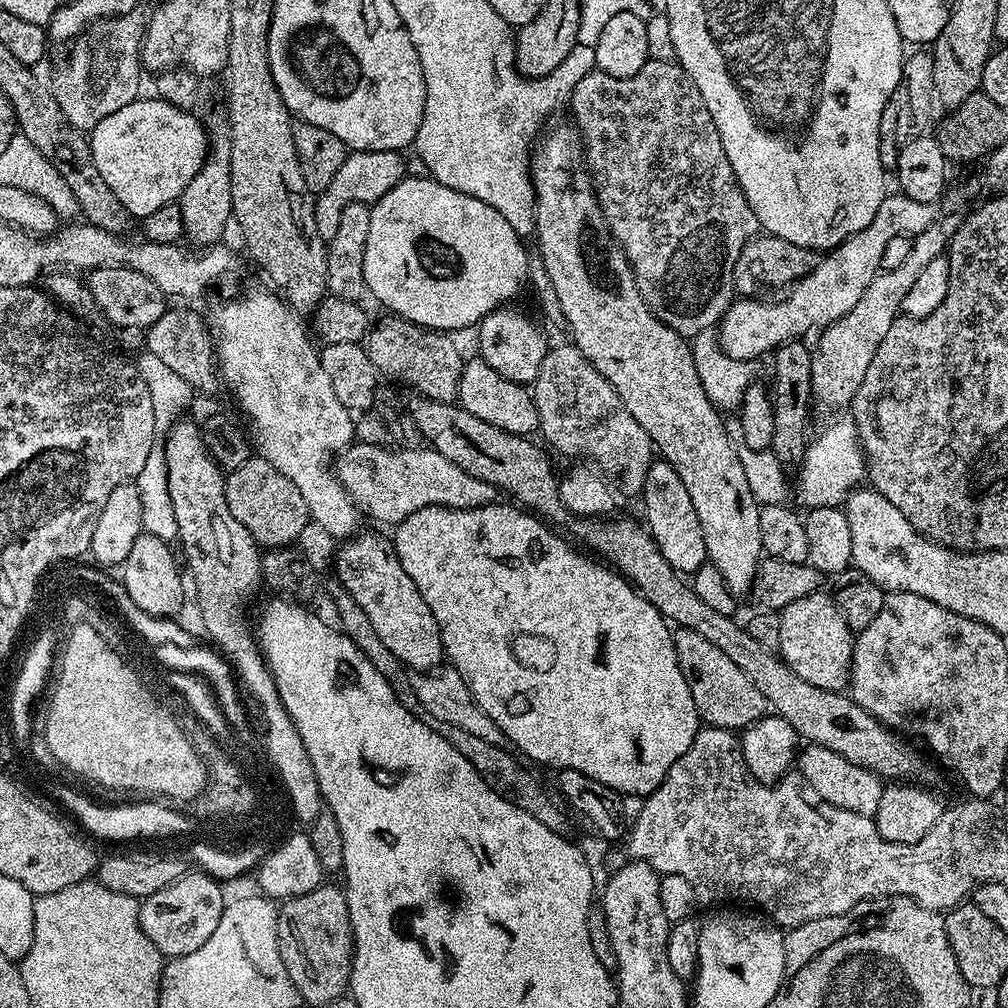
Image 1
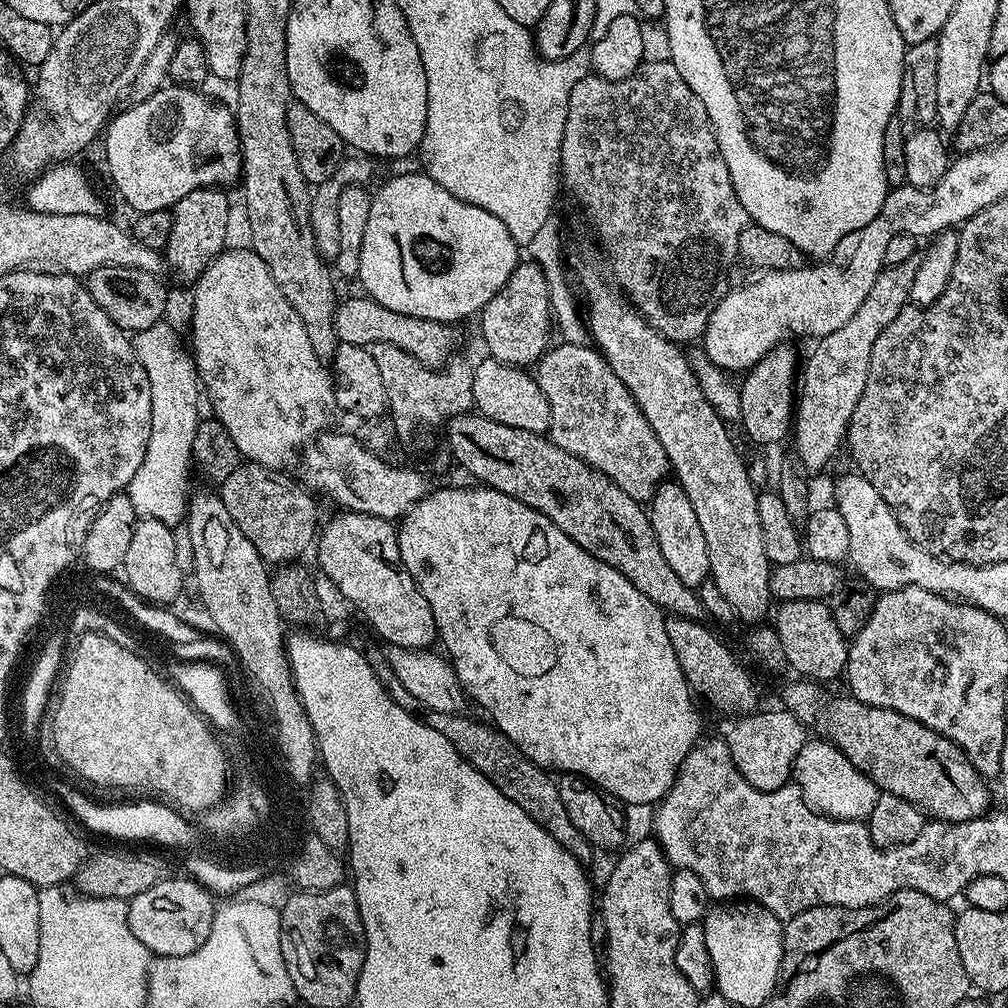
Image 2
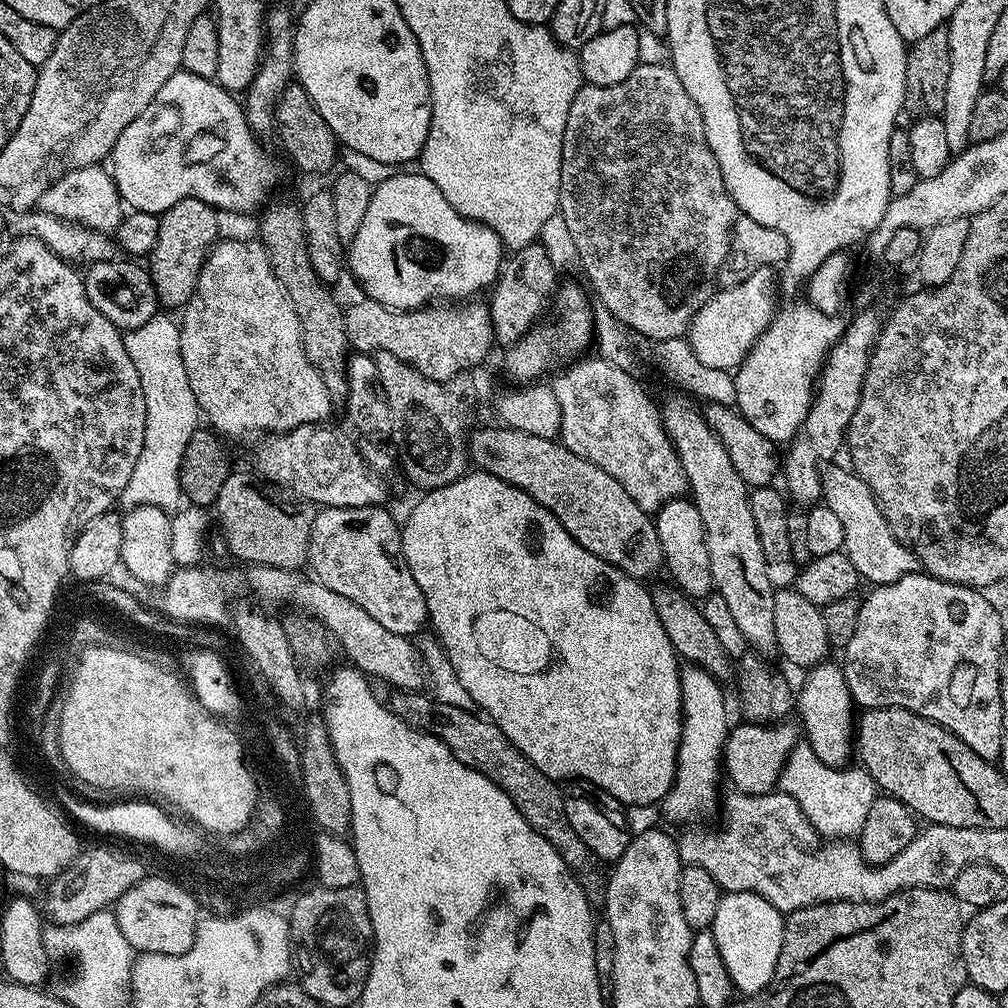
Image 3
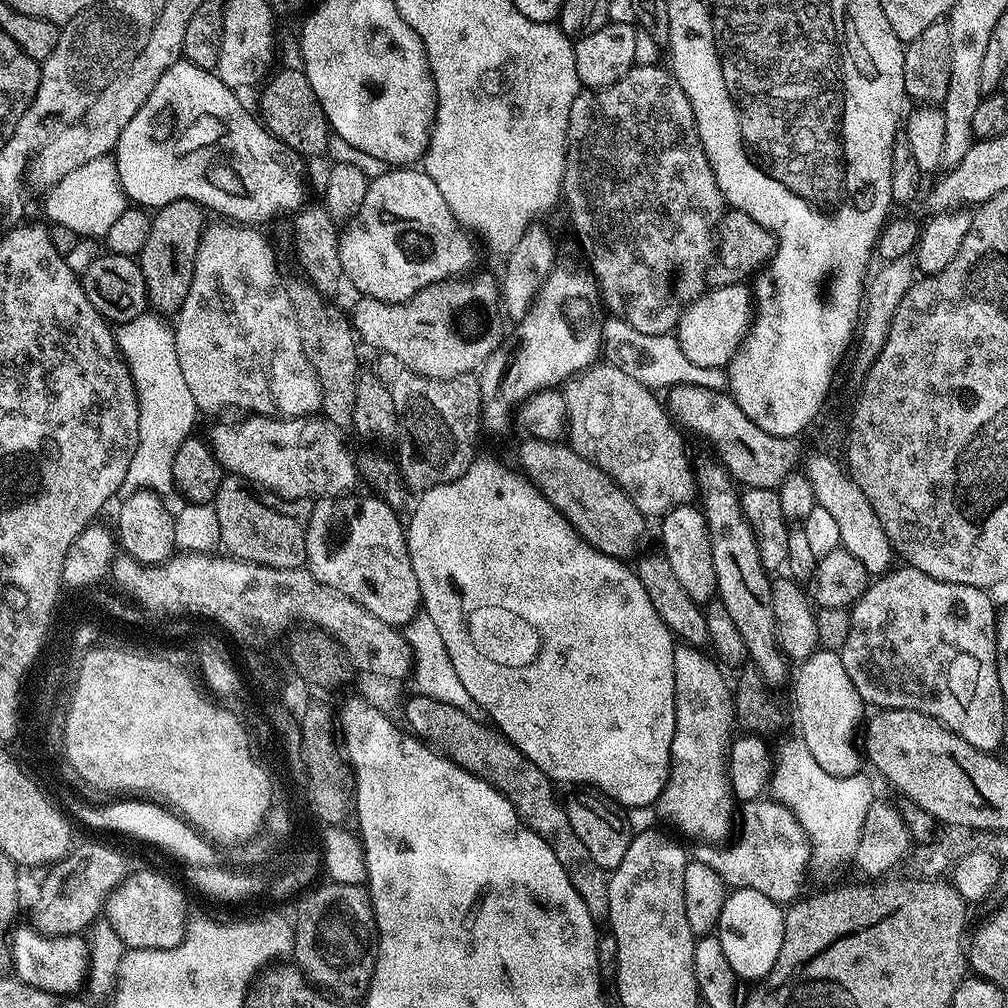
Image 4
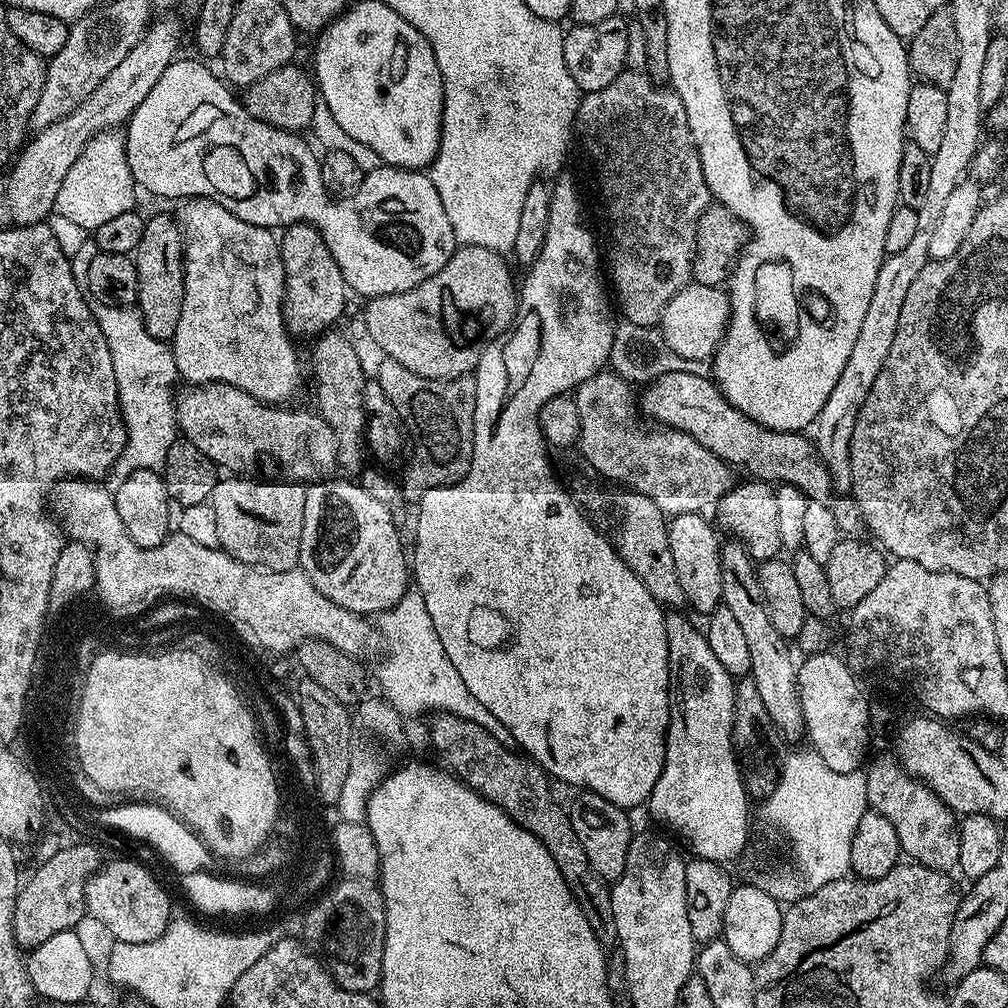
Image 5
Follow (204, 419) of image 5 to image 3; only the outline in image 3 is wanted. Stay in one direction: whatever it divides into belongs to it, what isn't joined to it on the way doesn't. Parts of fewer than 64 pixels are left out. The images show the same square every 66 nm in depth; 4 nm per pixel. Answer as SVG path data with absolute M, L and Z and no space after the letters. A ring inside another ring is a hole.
M328 422L303 424L289 432L269 435L265 439L268 441L256 452L255 471L260 471L266 479L289 488L294 495L304 499L301 501L316 506L361 508L383 505L389 496L387 490L380 485L381 477L369 468L359 447L355 443L352 445L351 438L330 425Z

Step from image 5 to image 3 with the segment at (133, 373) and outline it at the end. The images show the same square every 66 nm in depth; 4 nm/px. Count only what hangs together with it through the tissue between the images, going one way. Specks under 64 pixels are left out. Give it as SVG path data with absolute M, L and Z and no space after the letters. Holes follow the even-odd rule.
M157 315L140 327L129 329L124 336L124 345L131 361L138 370L142 390L146 398L146 433L143 435L145 452L168 452L176 464L181 464L186 446L198 427L200 411L197 399L190 388L185 363L182 362L179 325L166 316Z

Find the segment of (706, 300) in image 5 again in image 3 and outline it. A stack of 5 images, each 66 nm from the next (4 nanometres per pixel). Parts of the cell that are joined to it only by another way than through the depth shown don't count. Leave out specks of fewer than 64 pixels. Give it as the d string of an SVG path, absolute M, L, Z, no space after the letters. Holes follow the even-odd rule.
M769 269L758 270L741 284L713 291L712 297L694 314L686 341L698 362L719 370L735 370L756 345L756 340L772 321L772 275Z

